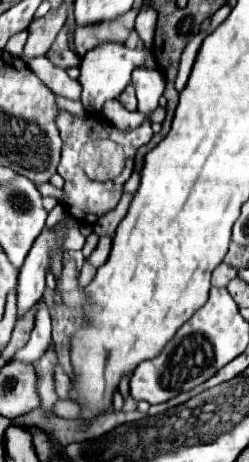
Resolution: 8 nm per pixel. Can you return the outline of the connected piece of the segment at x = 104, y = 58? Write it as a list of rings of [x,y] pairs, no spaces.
[[[105,44],[105,46],[97,46],[93,50],[89,50],[83,60],[81,60],[81,74],[79,74],[79,84],[83,88],[81,92],[81,102],[85,106],[87,112],[101,112],[103,104],[107,100],[115,100],[119,98],[119,94],[129,86],[131,82],[131,72],[135,66],[143,64],[147,58],[149,50],[131,50],[127,46],[117,46],[117,44]]]

